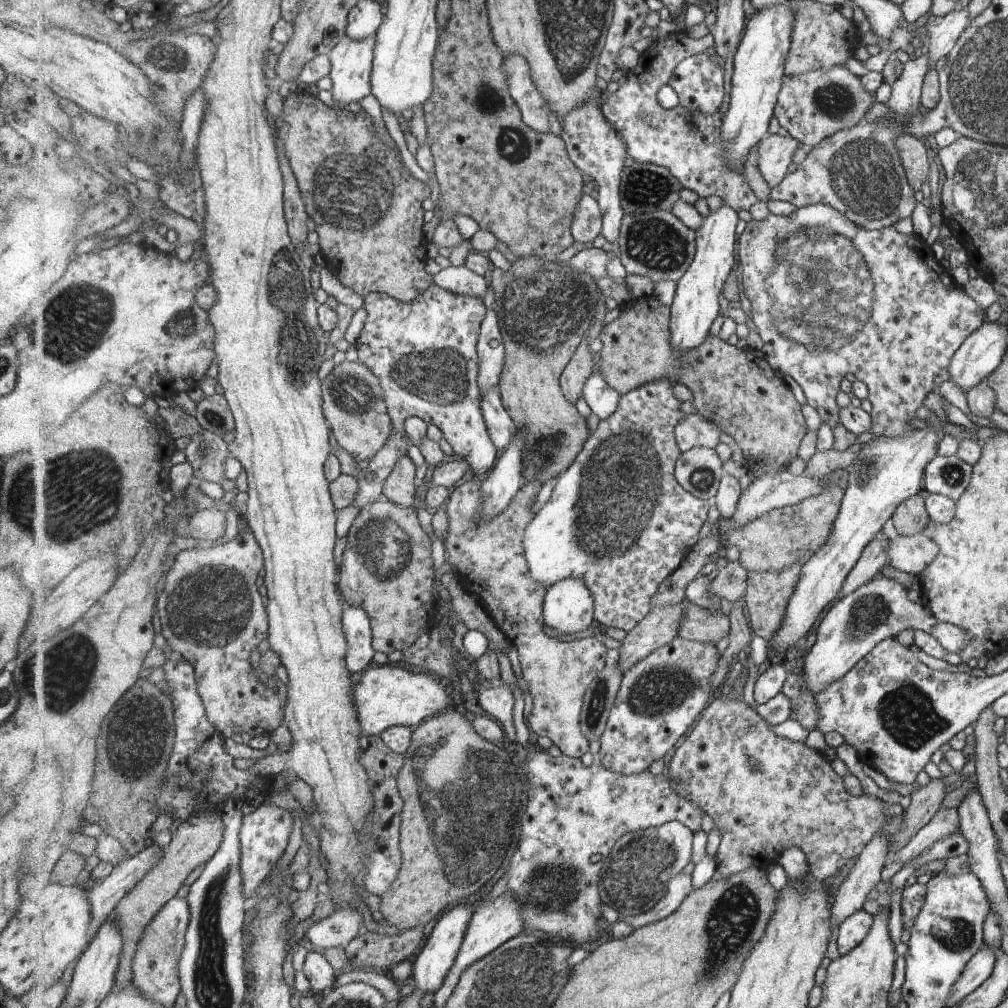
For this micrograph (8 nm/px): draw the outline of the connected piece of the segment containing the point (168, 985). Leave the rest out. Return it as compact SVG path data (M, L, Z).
M173 897L164 904L155 915L155 918L146 928L139 941L137 952L134 954L134 980L144 995L172 1007L177 996L182 993L182 984L179 974L180 960L186 945L186 932L189 928L191 909L188 900Z

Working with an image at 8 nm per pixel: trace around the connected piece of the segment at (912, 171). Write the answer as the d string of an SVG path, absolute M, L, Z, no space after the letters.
M903 132L895 138L894 144L898 157L902 160L902 167L905 169L909 186L914 191L920 190L929 174L929 160L927 160L923 142L921 139Z

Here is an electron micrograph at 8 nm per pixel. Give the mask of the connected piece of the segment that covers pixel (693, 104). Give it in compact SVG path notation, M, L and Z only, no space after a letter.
M706 53L681 61L669 85L678 95L679 104L706 115L719 112L727 96L723 66L711 62Z

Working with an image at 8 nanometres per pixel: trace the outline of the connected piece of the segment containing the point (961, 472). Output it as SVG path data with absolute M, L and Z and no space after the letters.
M955 454L948 457L935 455L926 464L921 478L922 492L937 493L955 502L969 486L972 473L973 466L959 460Z

